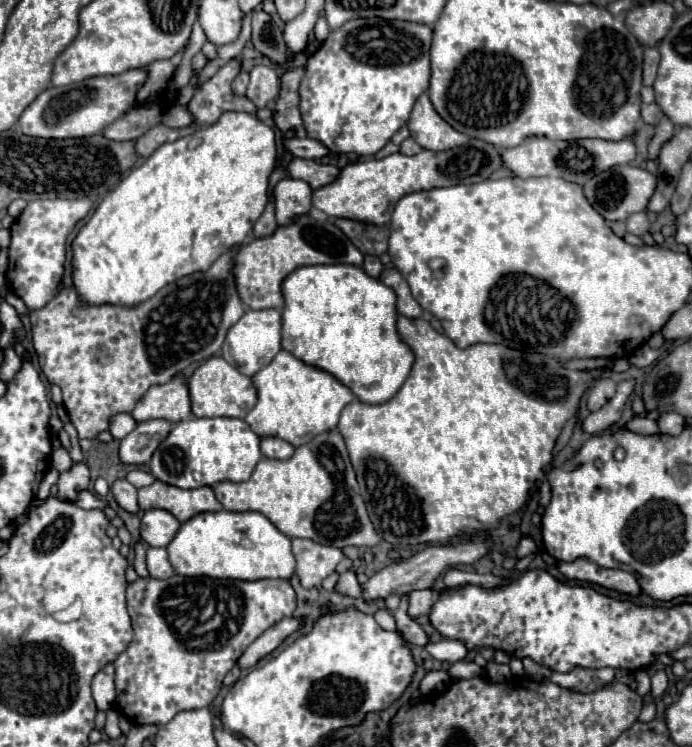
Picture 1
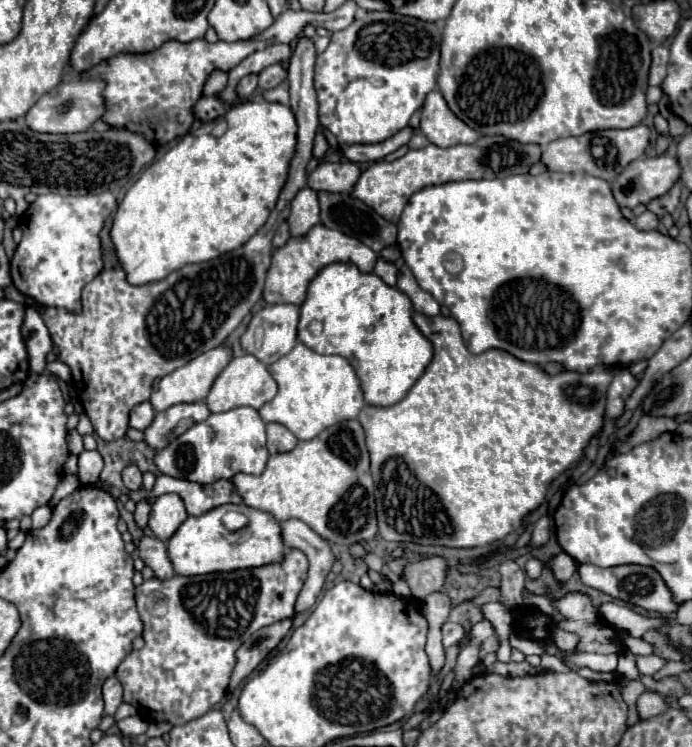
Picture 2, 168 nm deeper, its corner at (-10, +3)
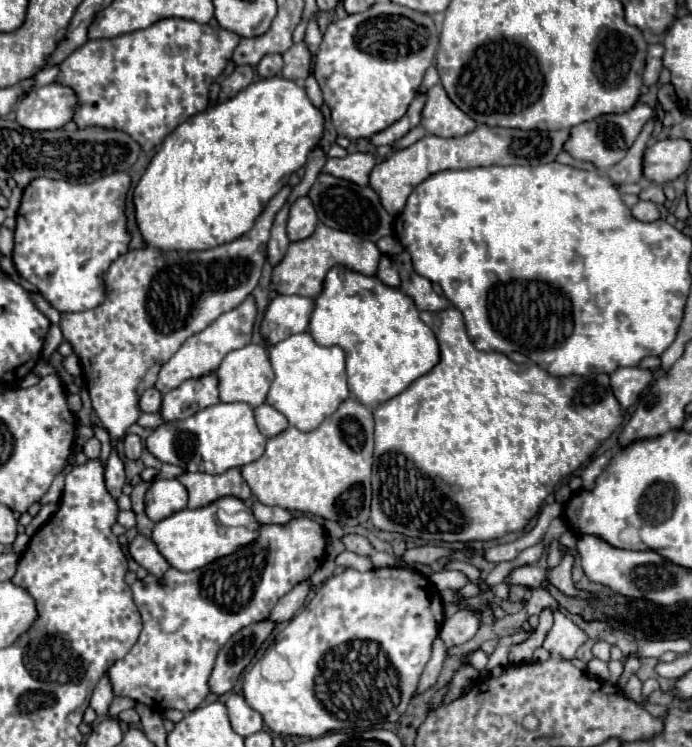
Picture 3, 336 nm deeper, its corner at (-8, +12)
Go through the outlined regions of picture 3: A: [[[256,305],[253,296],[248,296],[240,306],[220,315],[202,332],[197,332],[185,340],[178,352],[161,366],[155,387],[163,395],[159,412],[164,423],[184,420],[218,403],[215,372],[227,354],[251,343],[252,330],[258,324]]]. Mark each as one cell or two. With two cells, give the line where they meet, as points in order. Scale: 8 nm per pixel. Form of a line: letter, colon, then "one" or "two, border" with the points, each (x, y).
A: two, border (214, 374), (208, 373), (186, 379), (170, 391), (162, 394)

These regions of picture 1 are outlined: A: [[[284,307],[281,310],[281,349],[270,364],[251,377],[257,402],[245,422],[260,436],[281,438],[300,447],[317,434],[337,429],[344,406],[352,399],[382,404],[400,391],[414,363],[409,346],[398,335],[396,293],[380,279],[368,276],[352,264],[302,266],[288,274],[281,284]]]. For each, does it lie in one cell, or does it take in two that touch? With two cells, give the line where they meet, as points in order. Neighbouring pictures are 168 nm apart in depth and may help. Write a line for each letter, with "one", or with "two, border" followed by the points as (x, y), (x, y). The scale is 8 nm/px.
A: two, border (281, 349), (289, 351), (308, 365), (327, 371), (343, 383), (355, 398)

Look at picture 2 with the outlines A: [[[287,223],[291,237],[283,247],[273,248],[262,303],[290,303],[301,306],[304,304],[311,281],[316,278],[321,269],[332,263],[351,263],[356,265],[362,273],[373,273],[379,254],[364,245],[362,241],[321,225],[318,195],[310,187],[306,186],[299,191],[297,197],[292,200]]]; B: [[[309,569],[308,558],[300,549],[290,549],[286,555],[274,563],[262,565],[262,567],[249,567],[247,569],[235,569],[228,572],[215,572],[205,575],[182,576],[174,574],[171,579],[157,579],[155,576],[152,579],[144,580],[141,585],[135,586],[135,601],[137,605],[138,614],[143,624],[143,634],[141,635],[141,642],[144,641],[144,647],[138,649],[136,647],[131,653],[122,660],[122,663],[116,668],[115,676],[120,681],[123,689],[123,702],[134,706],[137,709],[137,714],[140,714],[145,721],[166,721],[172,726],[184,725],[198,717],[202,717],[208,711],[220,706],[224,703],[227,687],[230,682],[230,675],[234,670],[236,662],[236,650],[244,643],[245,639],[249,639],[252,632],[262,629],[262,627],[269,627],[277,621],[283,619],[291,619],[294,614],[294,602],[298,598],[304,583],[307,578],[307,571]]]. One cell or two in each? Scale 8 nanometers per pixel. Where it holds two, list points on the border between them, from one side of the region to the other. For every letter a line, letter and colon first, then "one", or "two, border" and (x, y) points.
A: two, border (320, 224), (318, 223), (313, 226), (303, 236), (291, 237)
B: one

